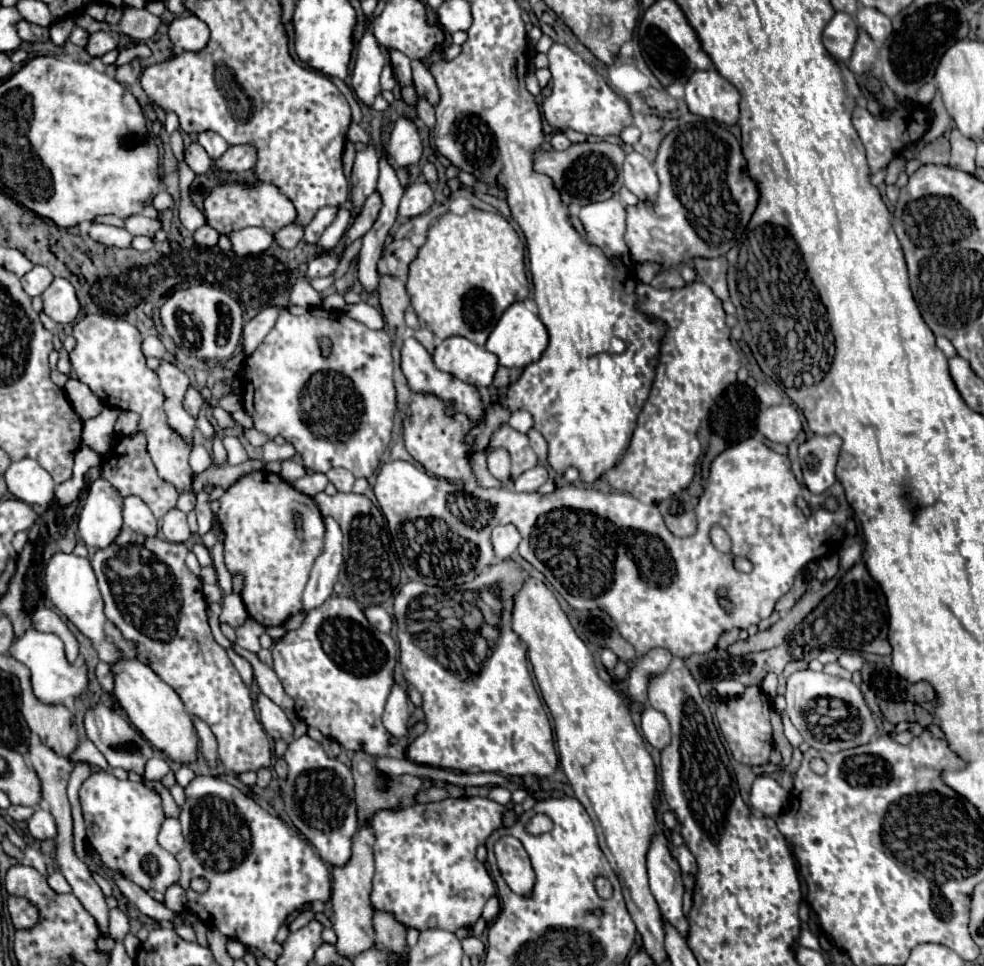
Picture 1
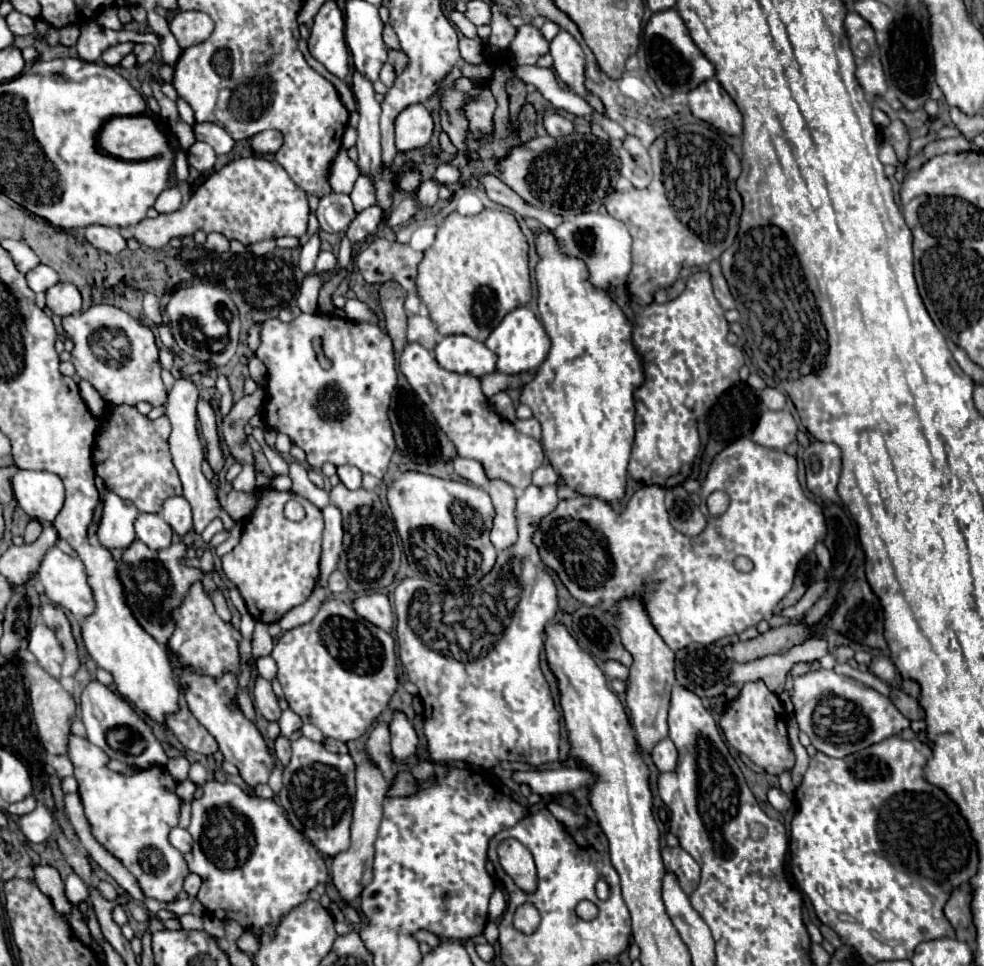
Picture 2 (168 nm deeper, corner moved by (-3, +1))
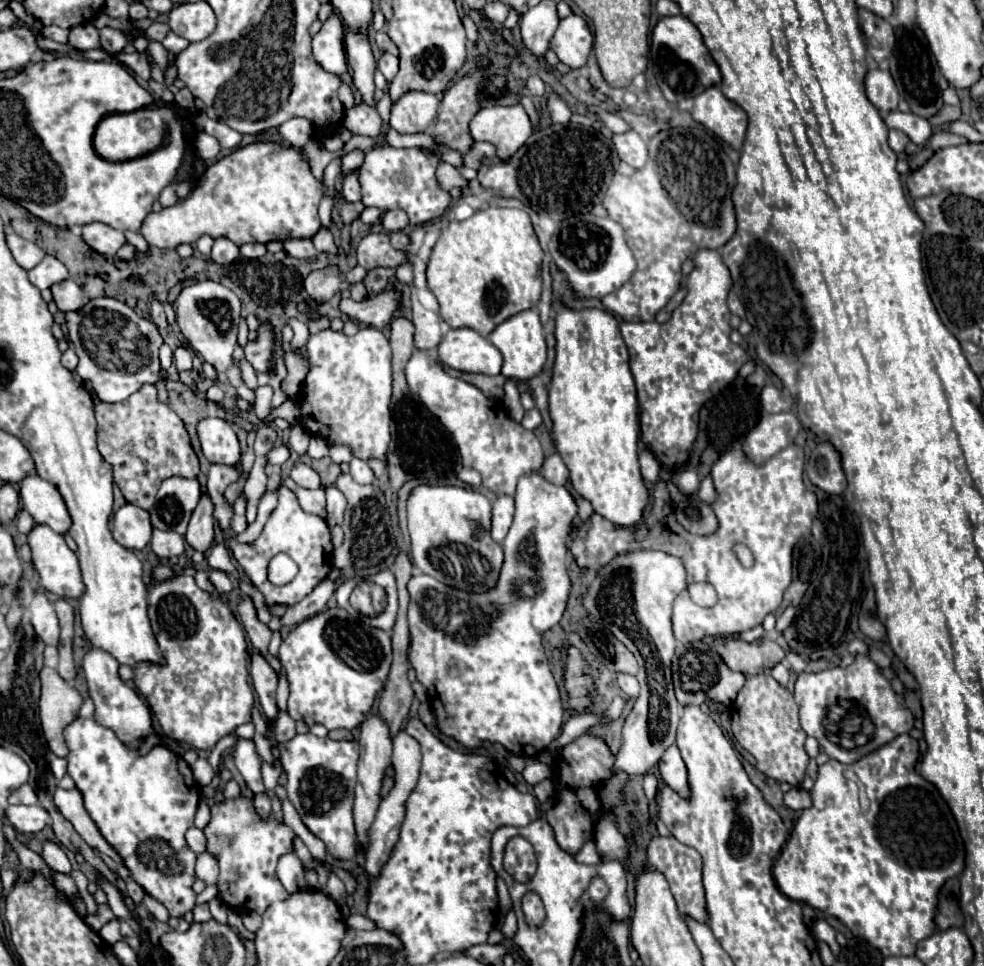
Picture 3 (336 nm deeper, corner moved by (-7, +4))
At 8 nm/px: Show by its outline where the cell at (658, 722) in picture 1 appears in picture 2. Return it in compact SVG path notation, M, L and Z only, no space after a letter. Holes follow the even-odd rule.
M670 738L660 740L652 750L652 760L660 772L670 772L676 766L676 746Z

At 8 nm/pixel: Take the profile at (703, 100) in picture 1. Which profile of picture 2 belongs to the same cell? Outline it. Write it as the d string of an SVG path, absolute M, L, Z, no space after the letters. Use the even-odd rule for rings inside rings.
M708 80L688 92L692 114L730 136L742 136L742 114L718 80Z

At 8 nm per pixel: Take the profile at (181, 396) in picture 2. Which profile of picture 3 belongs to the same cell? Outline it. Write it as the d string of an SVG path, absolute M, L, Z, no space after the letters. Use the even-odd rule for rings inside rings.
M202 495L200 505L196 507L192 521L186 531L186 541L194 551L206 553L214 541L214 521L212 521L212 501L208 495Z

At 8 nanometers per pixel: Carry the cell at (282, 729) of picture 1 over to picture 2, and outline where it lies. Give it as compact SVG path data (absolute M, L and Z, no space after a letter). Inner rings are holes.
M258 676L252 694L254 694L254 706L258 708L258 712L260 712L268 722L278 722L282 710L280 710L280 706L278 706L278 698L276 698L276 694L272 692L270 682Z

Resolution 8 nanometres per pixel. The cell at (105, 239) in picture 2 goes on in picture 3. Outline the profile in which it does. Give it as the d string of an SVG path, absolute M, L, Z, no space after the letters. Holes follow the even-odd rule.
M90 223L82 227L82 239L102 255L116 255L116 251L126 243L122 231L112 229L104 223Z

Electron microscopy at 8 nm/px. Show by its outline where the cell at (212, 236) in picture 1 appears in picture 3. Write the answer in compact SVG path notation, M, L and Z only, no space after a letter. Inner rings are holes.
M220 237L220 239L214 241L214 247L212 247L212 255L210 255L210 257L212 257L214 263L228 265L228 263L232 263L234 259L238 259L238 255L240 255L238 247L236 247L232 241L228 241L226 237Z

